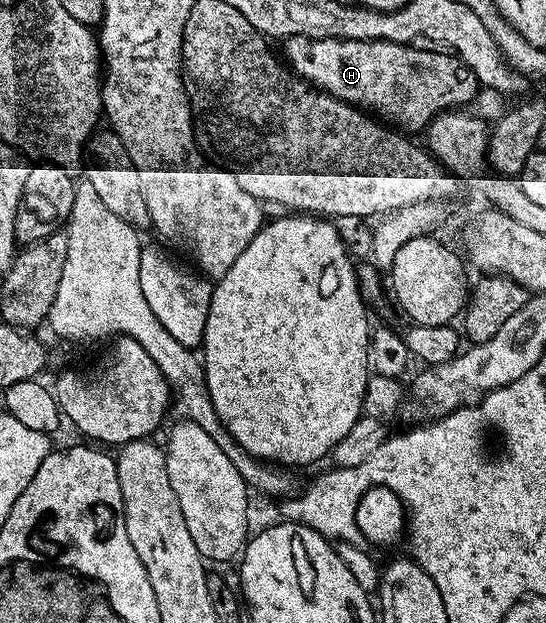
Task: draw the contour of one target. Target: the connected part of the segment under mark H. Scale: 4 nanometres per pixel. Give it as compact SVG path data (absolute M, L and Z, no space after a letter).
M305 35L286 38L282 45L286 64L304 81L311 82L325 93L332 93L348 105L364 111L376 109L388 117L388 122L404 125L399 126L404 130L426 130L444 111L467 107L481 92L474 71L458 55L435 47L418 49L420 46L415 43L402 45L396 41L358 41Z

